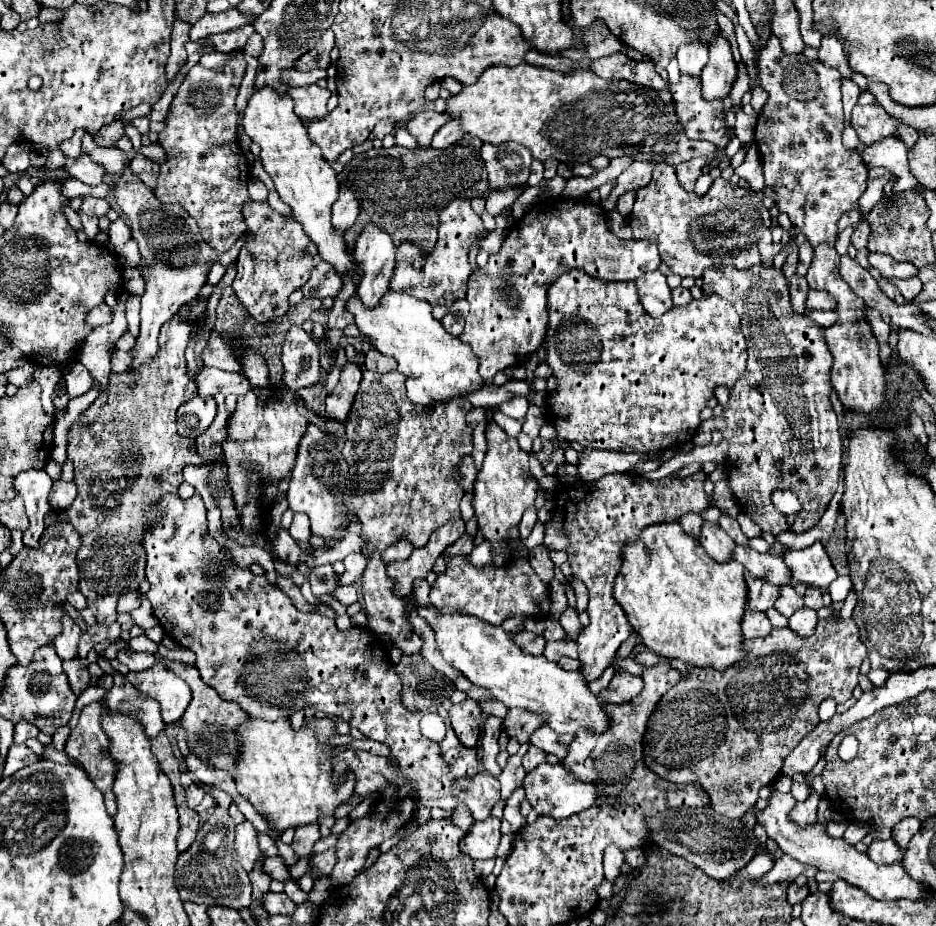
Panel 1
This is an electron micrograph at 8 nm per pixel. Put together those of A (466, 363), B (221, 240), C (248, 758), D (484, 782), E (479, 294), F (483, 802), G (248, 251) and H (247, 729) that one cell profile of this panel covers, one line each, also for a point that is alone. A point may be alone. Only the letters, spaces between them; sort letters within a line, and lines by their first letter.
A
B
C H
D F
E
G

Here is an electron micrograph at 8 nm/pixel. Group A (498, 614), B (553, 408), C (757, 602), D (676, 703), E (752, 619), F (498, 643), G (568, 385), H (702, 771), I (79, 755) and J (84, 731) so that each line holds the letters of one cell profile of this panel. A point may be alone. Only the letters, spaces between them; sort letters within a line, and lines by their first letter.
A
B G
C
D H
E
F
I J

